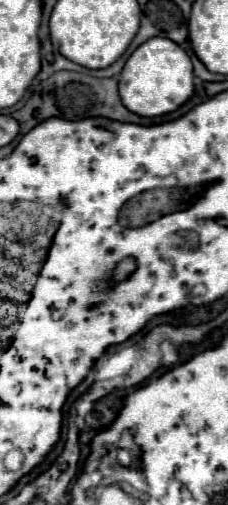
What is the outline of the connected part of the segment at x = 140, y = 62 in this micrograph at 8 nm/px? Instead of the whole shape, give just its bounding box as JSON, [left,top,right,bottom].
[119,37,193,117]

